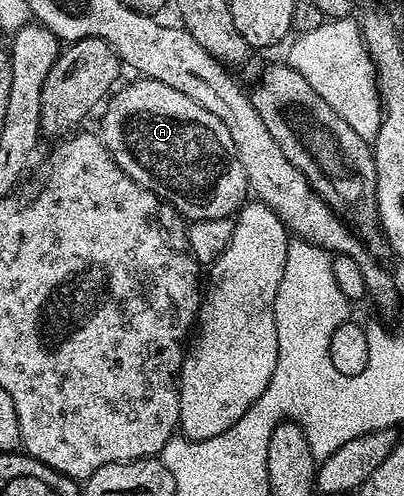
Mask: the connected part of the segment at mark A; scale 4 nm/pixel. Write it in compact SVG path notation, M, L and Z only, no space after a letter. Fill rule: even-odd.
M134 80L127 89L119 88L101 110L103 147L140 187L174 205L190 221L234 217L247 200L248 186L228 127L168 83Z

